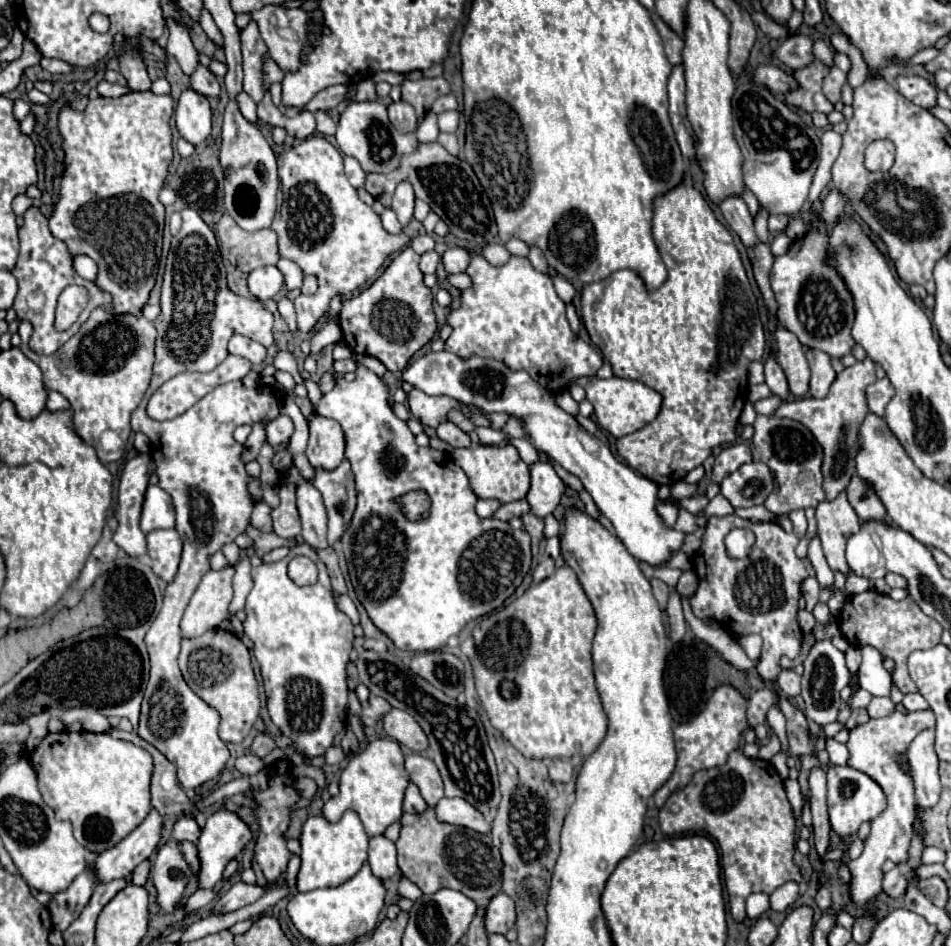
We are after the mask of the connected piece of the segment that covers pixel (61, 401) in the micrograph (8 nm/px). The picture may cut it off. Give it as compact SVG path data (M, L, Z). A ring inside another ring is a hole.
M47 389L47 409L49 409L49 411L69 409L69 401L67 401L67 399L65 399L61 393Z

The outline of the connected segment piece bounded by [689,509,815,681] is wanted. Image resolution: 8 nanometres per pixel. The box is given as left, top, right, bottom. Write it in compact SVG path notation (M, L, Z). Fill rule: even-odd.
M801 509L791 511L789 519L793 521L791 533L785 533L777 523L749 523L747 519L741 519L737 515L709 517L703 543L699 547L699 553L695 555L697 565L703 567L695 567L699 587L689 599L693 613L699 619L713 619L721 623L721 627L725 627L733 635L759 633L763 637L763 649L757 671L765 681L775 681L781 669L779 659L783 655L787 655L789 659L797 659L801 653L803 633L797 623L797 601L801 597L803 581L807 577L815 577L815 567L811 565L809 557L799 559L795 555L795 547L807 531L805 513ZM735 527L755 533L755 543L745 559L733 559L727 555L725 537Z

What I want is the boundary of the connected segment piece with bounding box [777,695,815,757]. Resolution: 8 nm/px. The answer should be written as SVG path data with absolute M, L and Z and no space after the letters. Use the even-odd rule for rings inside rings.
M777 695L777 701L779 701L779 707L781 711L785 713L787 717L787 741L789 741L789 749L787 749L789 755L813 755L815 747L813 747L813 741L809 737L809 729L807 729L807 719L805 715L795 709L787 697L783 695Z

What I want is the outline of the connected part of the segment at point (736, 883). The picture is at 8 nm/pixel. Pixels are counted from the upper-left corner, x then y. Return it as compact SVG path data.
M741 749L731 753L731 763L721 767L697 771L691 783L683 791L675 791L665 805L659 809L659 825L665 835L679 833L705 833L713 837L721 849L721 867L725 877L725 887L729 893L729 907L735 921L745 919L745 899L751 893L773 893L787 881L801 881L799 869L793 863L795 853L795 831L797 819L793 815L793 807L785 795L783 779L777 775L775 767L761 759L749 759Z

